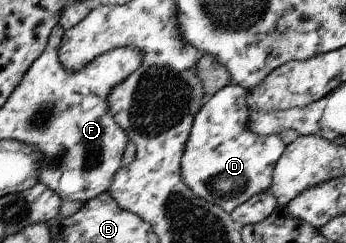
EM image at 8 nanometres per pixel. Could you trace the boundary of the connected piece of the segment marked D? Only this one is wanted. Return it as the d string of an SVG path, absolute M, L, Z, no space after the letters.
M231 83L207 98L192 123L182 157L182 177L187 187L195 193L197 198L215 204L227 213L231 213L254 195L270 191L275 163L286 148L280 135L260 136L249 131L246 123L251 112L246 104L246 95L247 89L243 85Z

